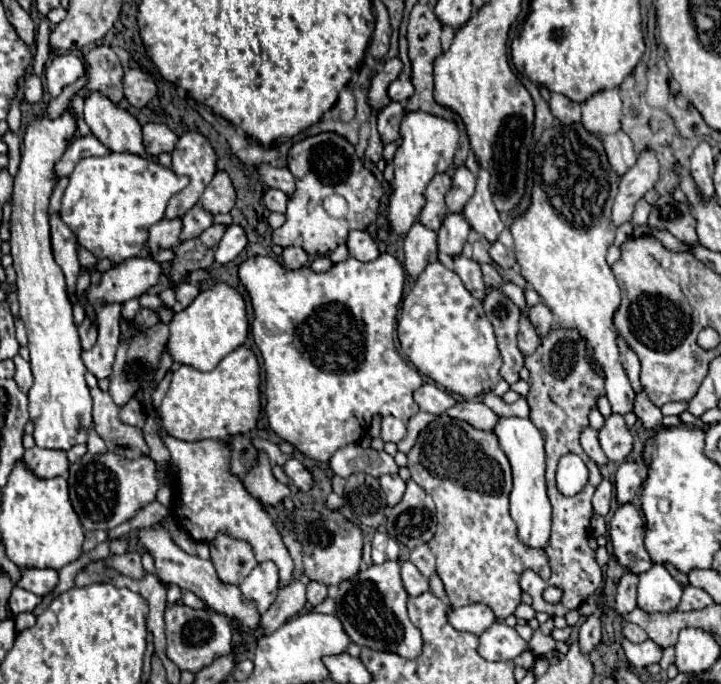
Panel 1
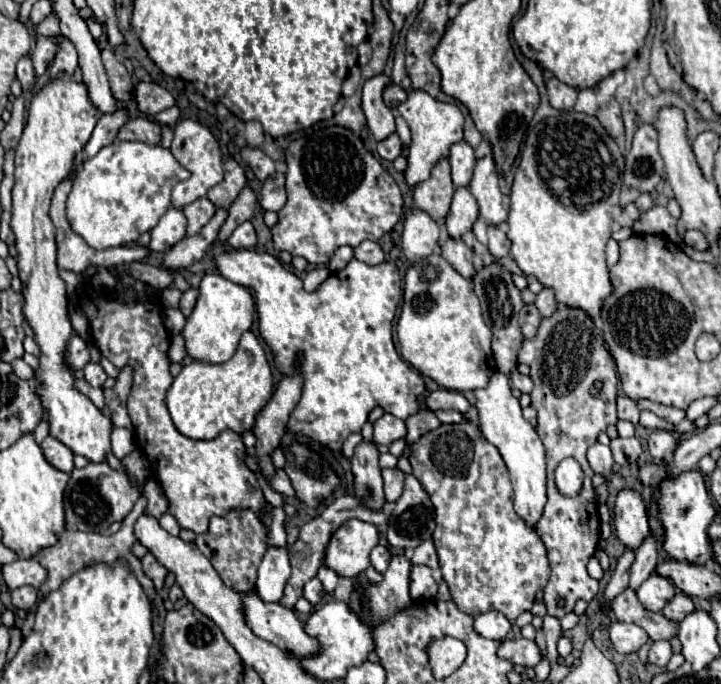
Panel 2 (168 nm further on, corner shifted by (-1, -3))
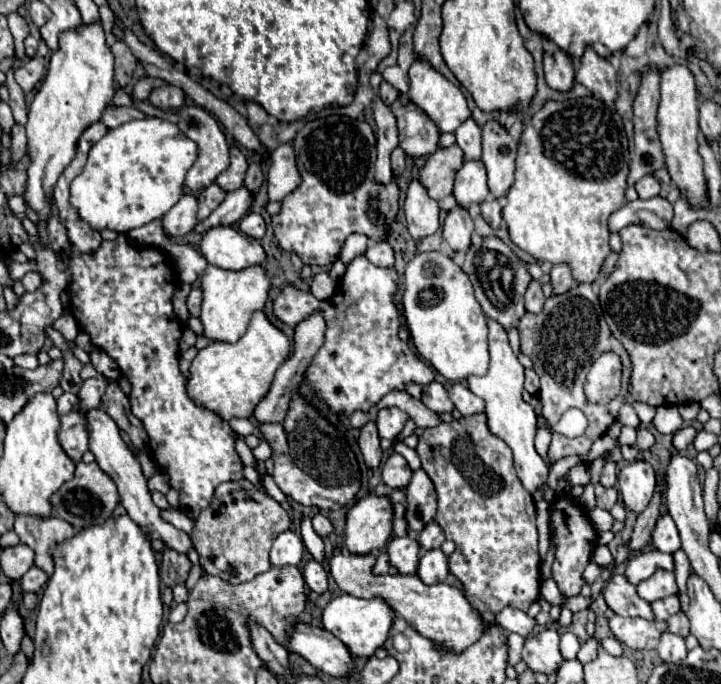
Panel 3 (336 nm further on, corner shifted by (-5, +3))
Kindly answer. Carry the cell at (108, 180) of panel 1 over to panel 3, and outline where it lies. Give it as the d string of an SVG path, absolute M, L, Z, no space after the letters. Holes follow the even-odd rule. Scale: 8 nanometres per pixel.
M142 118L120 124L108 130L90 152L82 172L70 184L70 202L78 208L78 214L96 230L110 228L114 232L130 232L160 216L164 216L184 194L184 176L196 160L196 144L186 138L180 128L164 118Z

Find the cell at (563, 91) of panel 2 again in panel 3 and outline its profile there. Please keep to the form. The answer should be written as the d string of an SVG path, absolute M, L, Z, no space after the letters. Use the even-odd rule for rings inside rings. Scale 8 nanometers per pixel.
M556 48L554 54L544 54L544 76L550 88L560 92L570 90L574 84L574 74L574 62L566 52Z

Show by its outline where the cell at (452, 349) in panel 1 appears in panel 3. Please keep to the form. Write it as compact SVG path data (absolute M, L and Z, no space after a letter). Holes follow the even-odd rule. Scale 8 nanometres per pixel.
M442 252L416 254L406 266L404 286L406 324L420 356L454 382L468 374L484 374L490 360L488 328L484 312L472 292L472 284L468 284L468 276L464 276L462 268Z

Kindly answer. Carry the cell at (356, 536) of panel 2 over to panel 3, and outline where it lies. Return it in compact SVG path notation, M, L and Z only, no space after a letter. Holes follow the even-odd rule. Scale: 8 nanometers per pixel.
M368 494L346 516L346 548L350 552L380 552L392 536L394 508L388 496Z

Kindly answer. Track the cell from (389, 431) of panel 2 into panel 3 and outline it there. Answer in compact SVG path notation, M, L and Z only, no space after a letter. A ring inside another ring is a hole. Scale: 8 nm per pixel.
M382 408L376 418L380 438L396 440L396 436L402 432L406 420L408 420L408 414L402 412L400 408Z

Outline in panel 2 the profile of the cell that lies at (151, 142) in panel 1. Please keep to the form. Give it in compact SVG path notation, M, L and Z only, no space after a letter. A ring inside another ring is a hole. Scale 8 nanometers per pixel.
M138 116L138 118L128 120L128 122L120 128L118 138L120 138L120 140L128 140L128 142L134 142L134 140L136 140L136 142L146 142L146 144L150 144L150 146L156 146L156 144L160 144L160 140L162 140L160 124L156 124L156 122L150 120L150 118Z

